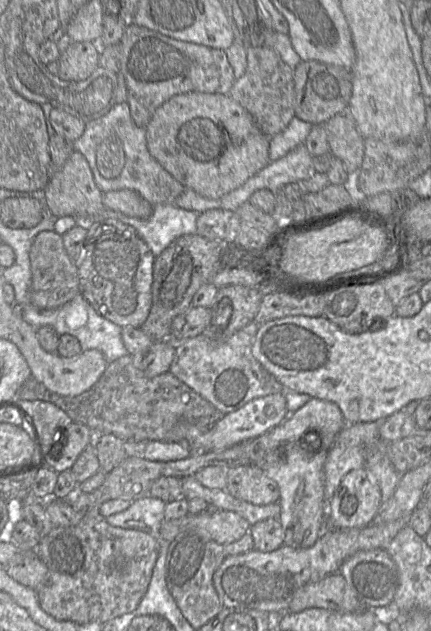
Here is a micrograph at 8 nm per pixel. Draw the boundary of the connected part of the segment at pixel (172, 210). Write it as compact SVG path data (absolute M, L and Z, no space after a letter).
M163 203L153 205L152 215L148 219L130 217L104 208L95 216L76 218L76 224L88 230L96 221L116 218L132 226L157 257L177 238L196 234L196 220L199 215L196 211L179 208L174 203Z

